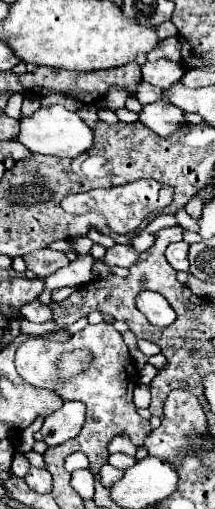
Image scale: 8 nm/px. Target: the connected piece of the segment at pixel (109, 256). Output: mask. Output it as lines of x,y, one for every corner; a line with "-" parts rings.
116,244
112,246
112,250
106,250
106,256
104,256
104,264
108,266
126,266
130,268
132,264
136,264
140,258
140,252
134,250
134,246
130,244

